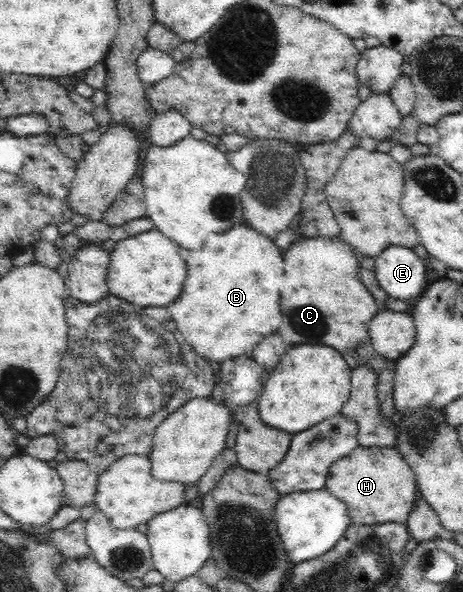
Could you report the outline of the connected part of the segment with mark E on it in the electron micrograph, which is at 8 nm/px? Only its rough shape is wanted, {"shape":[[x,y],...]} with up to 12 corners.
{"shape":[[393,244],[374,259],[385,293],[410,303],[427,269],[415,251]]}

